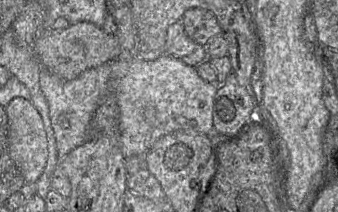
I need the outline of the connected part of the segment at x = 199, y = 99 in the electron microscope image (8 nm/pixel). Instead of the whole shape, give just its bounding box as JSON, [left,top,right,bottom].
[39,54,218,164]

